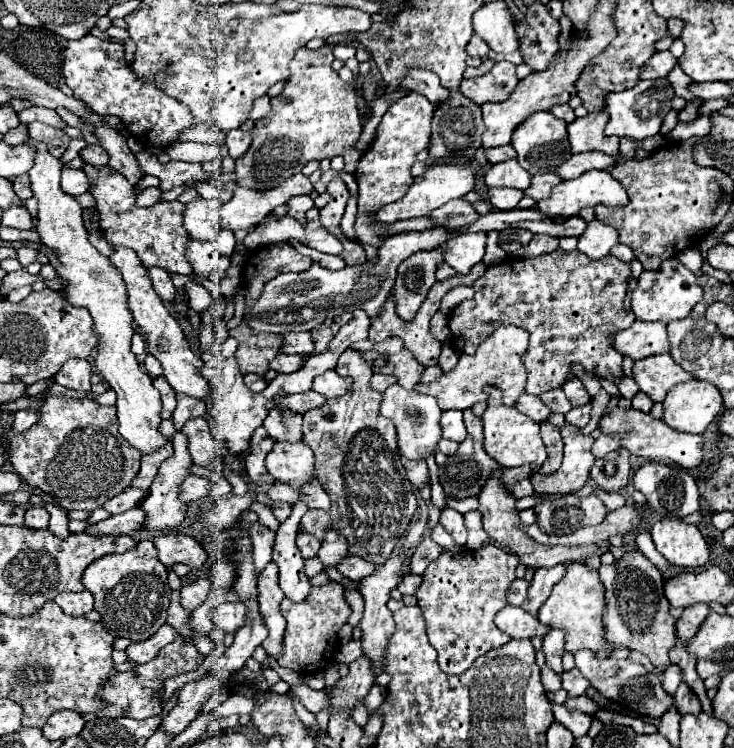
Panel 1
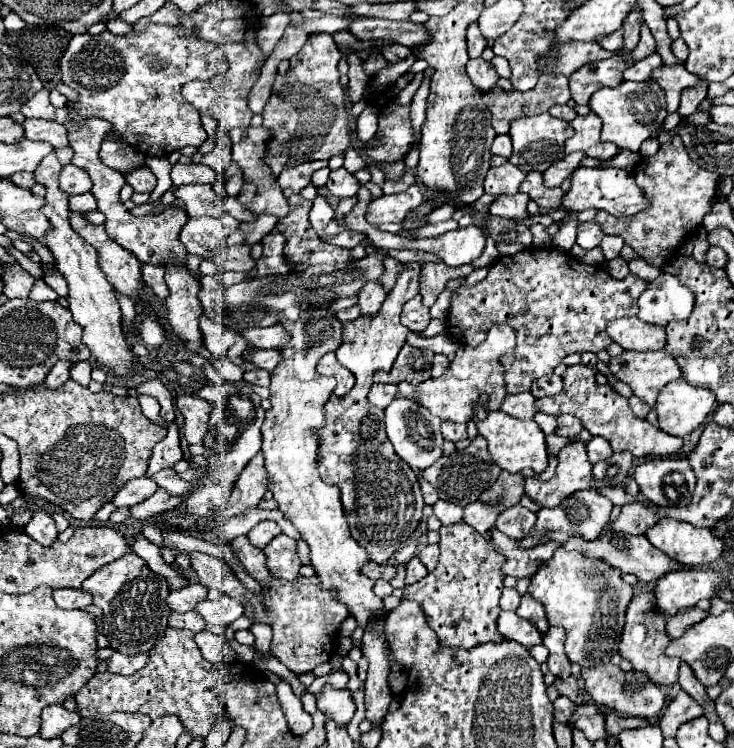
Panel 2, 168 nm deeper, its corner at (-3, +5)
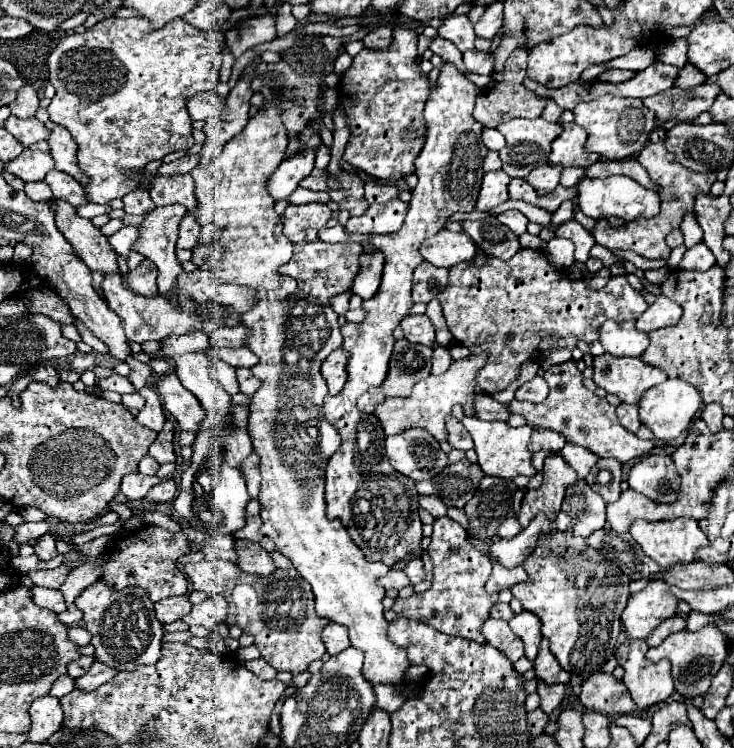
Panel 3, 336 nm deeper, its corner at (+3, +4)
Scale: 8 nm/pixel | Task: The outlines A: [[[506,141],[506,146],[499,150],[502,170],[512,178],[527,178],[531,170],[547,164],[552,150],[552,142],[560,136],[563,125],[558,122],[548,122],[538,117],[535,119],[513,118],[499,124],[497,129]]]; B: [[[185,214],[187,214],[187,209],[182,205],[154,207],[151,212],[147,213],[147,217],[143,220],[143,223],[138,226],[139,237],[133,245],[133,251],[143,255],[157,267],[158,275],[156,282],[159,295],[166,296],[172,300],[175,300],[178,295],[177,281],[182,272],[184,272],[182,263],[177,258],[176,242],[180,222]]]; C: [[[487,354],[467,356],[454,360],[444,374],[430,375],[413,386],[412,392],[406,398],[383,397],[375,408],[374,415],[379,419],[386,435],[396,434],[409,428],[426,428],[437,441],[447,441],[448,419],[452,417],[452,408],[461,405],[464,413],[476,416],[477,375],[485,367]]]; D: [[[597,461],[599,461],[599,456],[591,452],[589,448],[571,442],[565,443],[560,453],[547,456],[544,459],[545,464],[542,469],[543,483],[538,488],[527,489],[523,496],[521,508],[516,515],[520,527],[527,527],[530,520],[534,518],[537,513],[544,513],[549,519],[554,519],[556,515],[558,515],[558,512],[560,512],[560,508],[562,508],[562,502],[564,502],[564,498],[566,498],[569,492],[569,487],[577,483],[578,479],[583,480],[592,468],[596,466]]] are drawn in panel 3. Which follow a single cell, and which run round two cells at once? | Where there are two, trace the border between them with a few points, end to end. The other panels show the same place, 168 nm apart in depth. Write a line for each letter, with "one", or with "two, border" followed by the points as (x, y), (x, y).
A: one
B: one
C: one
D: two, border (560, 453), (570, 466), (578, 478)

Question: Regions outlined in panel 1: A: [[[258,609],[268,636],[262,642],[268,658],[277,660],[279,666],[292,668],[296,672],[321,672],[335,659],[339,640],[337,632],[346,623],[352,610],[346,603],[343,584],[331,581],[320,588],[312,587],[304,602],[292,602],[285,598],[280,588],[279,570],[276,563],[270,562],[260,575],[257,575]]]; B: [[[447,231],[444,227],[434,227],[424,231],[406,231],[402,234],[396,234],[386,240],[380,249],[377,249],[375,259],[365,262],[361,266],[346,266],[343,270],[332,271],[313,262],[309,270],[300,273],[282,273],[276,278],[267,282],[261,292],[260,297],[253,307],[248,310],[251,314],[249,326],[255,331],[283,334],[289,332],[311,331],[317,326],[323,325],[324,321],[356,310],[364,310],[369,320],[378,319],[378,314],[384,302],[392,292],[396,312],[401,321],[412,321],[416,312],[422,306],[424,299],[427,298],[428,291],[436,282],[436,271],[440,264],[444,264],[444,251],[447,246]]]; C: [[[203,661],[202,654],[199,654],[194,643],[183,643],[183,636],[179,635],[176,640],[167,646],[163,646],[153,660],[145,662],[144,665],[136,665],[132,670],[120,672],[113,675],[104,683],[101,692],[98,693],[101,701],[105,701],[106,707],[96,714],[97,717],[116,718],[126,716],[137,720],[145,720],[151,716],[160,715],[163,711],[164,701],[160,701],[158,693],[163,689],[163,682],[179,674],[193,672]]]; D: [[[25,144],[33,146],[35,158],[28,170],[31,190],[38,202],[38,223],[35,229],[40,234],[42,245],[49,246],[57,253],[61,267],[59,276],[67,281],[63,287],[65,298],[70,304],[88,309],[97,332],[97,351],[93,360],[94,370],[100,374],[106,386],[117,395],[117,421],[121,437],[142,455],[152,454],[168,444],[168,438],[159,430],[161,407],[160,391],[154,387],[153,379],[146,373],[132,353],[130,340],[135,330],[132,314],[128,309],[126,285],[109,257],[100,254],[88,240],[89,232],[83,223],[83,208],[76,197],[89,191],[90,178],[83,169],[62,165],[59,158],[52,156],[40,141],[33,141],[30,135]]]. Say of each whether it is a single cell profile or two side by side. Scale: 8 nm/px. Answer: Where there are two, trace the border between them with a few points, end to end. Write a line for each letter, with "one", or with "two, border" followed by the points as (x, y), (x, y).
A: two, border (284, 596), (280, 603), (280, 613), (286, 622), (282, 641), (283, 651), (278, 660)
B: two, border (445, 242), (431, 249), (420, 249), (406, 257), (397, 266), (396, 277), (391, 291)
C: one
D: two, border (63, 167), (60, 171), (59, 186), (65, 193), (75, 197)

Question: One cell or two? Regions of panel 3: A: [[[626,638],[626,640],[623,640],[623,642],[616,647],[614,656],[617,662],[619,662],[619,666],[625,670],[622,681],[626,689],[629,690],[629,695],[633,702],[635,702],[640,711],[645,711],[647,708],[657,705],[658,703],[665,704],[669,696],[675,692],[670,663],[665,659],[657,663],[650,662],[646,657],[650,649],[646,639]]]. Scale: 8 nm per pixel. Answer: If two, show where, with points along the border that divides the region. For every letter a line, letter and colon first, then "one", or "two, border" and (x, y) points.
A: one

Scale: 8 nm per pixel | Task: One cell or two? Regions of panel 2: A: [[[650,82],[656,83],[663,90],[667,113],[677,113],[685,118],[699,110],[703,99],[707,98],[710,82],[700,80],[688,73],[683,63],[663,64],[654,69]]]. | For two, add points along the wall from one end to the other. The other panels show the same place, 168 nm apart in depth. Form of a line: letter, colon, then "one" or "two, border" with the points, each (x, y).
A: two, border (701, 82), (692, 87), (686, 87), (680, 93), (679, 104), (675, 109)

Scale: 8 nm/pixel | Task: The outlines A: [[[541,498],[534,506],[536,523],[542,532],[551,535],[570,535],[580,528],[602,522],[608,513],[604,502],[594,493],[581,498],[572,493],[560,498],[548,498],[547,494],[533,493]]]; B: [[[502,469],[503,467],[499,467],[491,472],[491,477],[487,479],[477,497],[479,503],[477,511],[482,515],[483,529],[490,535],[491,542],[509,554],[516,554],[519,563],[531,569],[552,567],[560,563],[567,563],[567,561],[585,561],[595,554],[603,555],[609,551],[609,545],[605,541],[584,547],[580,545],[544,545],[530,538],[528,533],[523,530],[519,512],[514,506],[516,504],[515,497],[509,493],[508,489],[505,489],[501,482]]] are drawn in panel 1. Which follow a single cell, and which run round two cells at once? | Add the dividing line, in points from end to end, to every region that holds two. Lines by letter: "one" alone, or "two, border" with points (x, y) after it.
A: one
B: one

